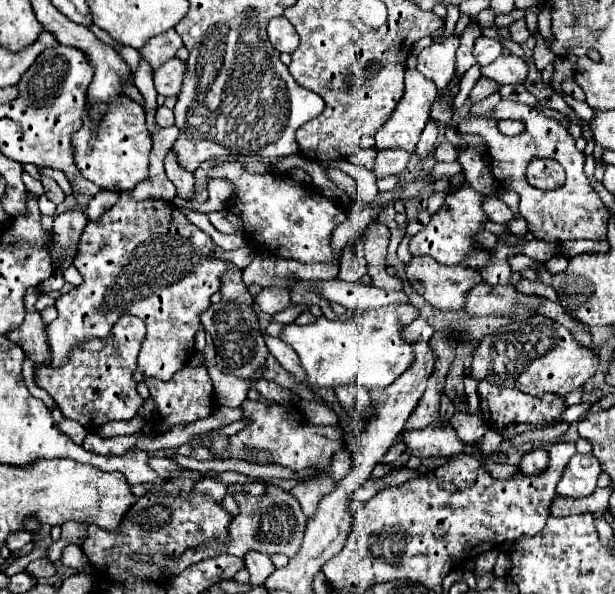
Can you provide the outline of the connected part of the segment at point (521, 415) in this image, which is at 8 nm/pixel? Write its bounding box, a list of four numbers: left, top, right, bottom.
[477,381,567,427]

